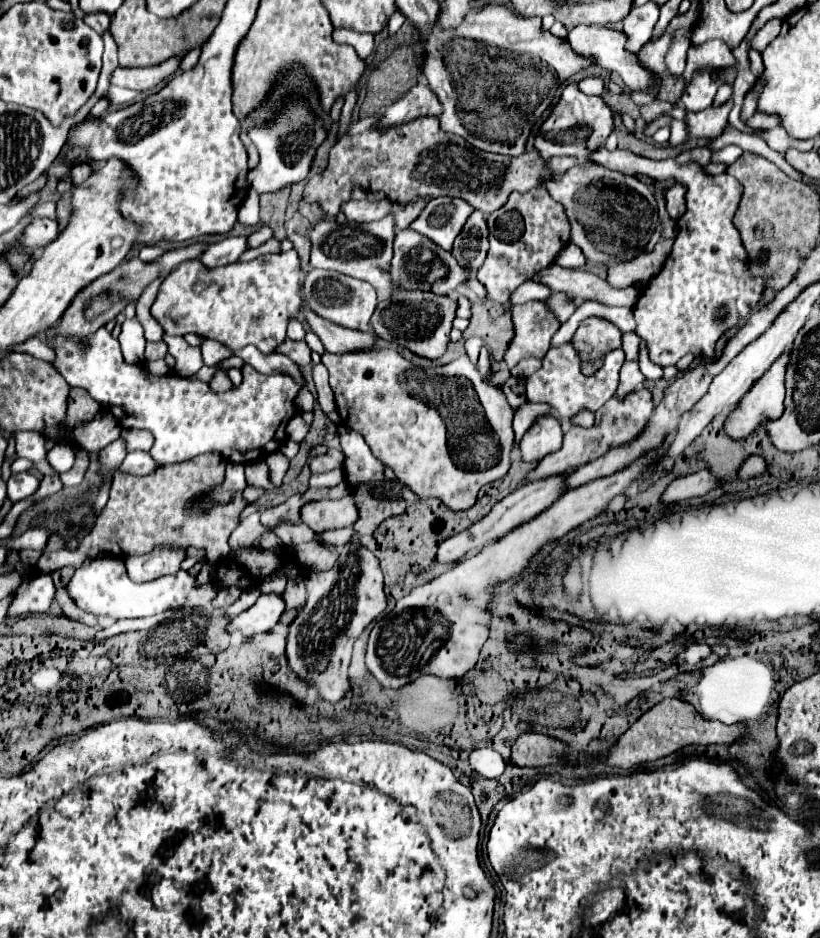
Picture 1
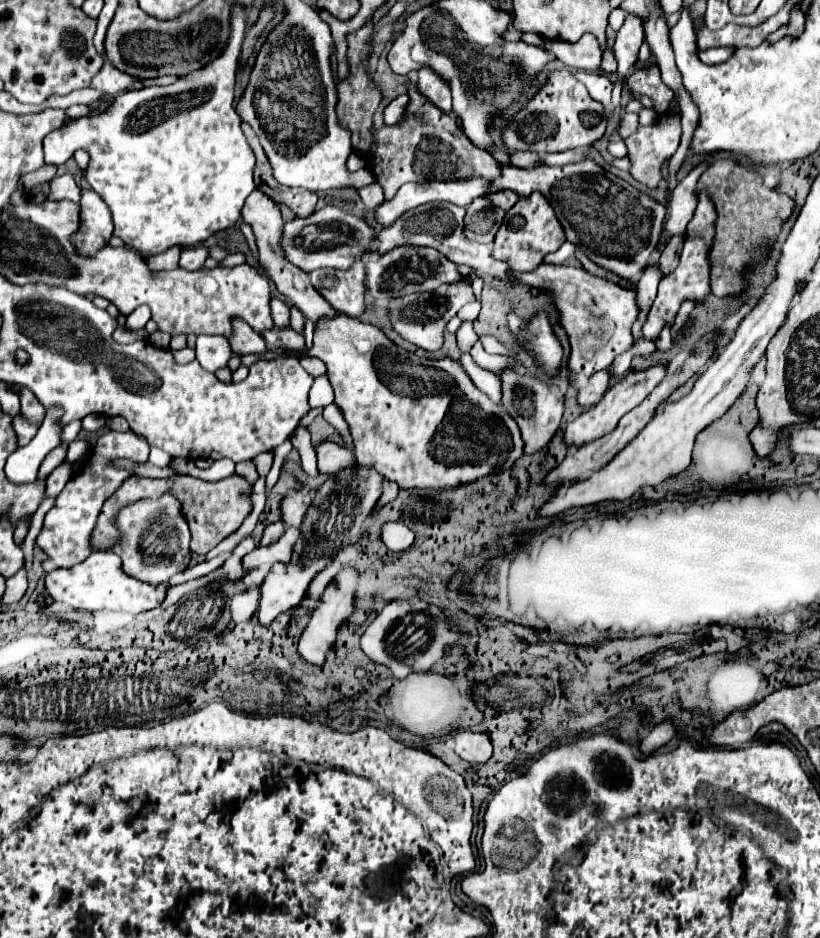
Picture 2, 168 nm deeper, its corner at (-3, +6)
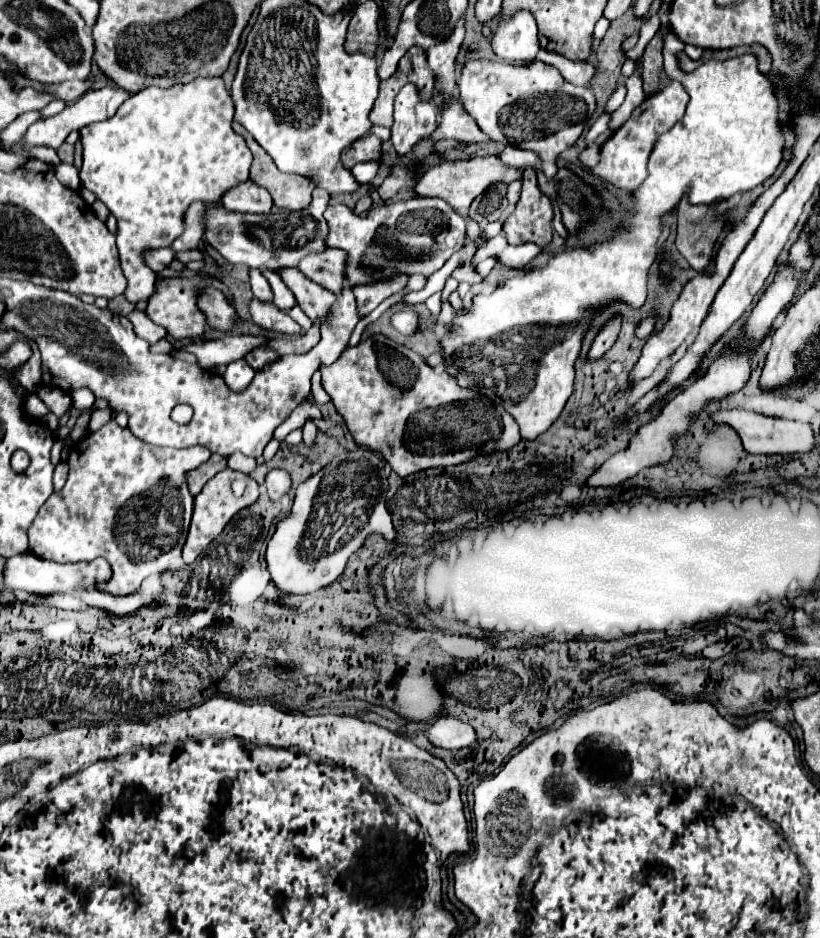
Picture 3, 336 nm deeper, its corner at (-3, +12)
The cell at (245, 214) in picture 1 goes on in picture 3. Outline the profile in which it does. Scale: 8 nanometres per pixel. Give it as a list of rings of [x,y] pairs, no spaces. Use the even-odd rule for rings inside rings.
[[[262,270],[262,274],[266,276],[266,280],[268,280],[270,286],[272,286],[274,304],[276,304],[280,310],[284,310],[284,312],[288,312],[290,308],[294,308],[294,306],[296,306],[296,300],[294,300],[294,296],[292,296],[290,288],[288,288],[288,286],[284,284],[284,280],[280,278],[280,274],[278,274],[276,270]]]

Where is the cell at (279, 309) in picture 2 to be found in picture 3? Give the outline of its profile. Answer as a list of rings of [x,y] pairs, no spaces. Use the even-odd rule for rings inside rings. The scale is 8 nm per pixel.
[[[250,270],[250,282],[252,282],[252,292],[256,298],[260,298],[264,302],[272,302],[272,298],[274,298],[272,288],[260,270]]]

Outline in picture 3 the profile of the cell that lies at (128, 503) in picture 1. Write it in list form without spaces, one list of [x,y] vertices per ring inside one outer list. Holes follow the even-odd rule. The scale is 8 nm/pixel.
[[[230,468],[218,472],[214,478],[206,482],[202,492],[194,498],[194,516],[188,532],[188,540],[182,550],[182,558],[186,564],[192,564],[206,548],[208,544],[226,528],[226,524],[246,506],[254,504],[258,500],[258,484],[248,474],[234,472]]]

